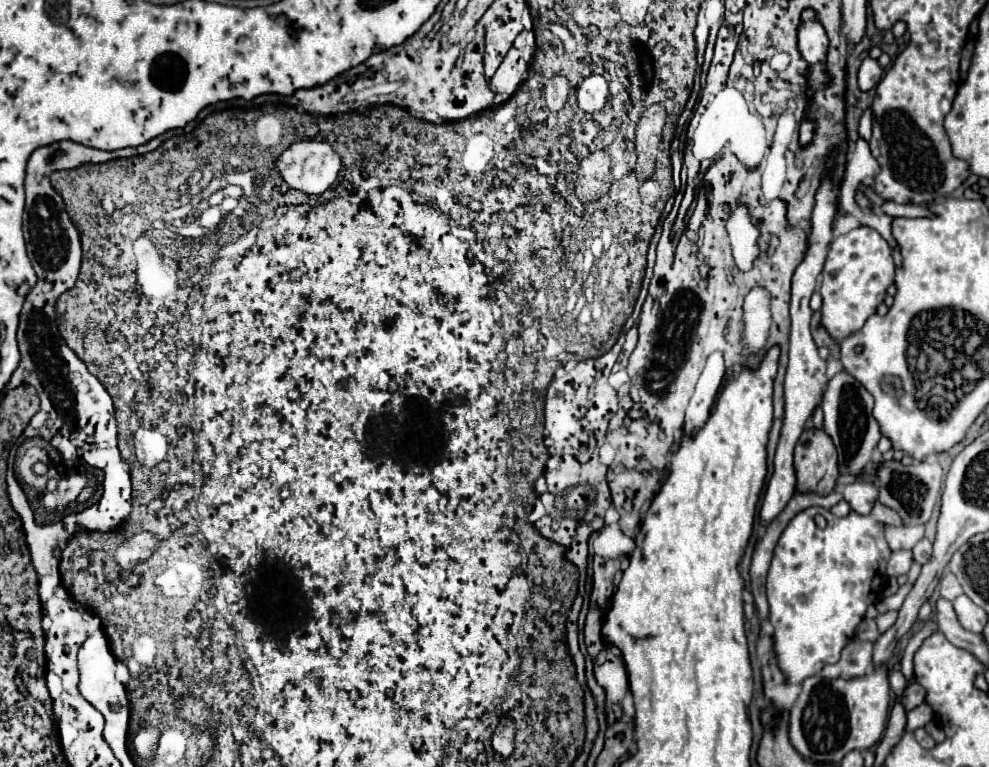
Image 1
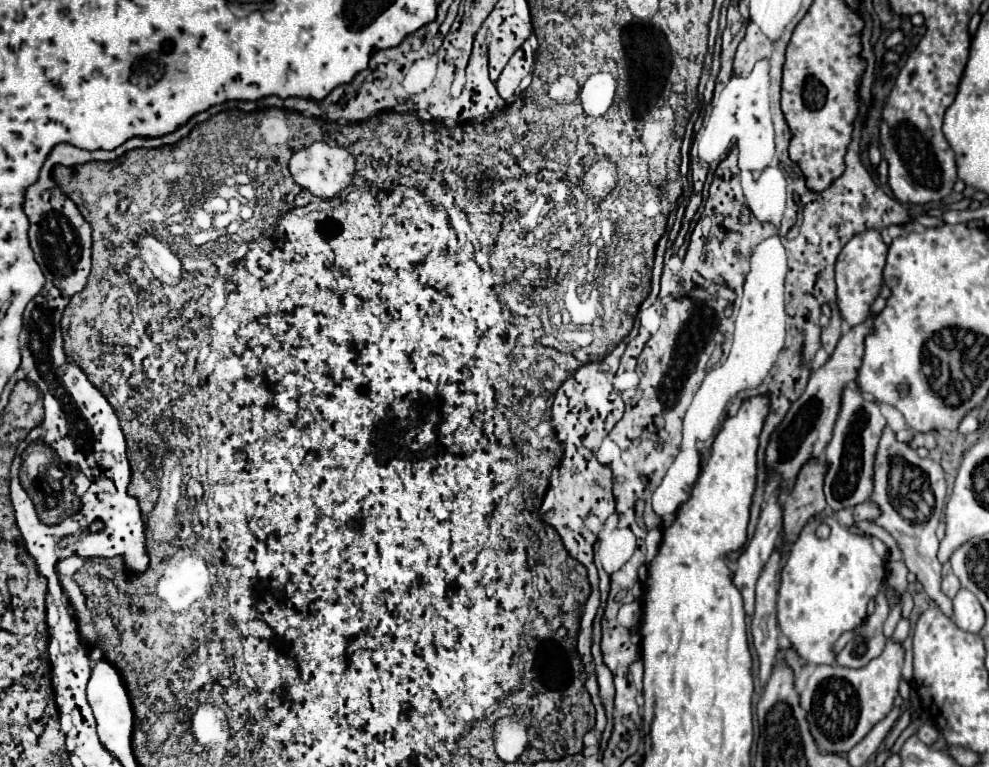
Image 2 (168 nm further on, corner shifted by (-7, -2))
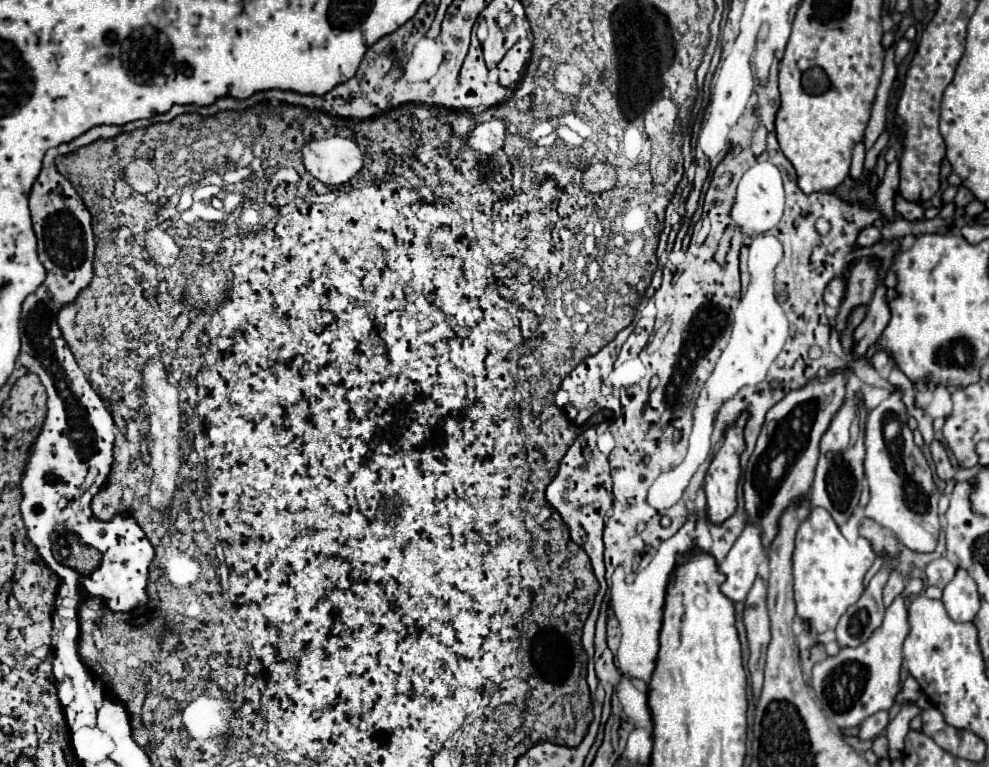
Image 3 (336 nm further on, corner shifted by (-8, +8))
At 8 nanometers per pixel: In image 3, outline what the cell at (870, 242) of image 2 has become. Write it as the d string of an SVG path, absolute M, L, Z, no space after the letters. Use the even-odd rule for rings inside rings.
M867 226L867 228L861 230L861 234L857 238L857 244L859 246L871 246L871 244L875 244L879 240L881 240L881 232L875 226Z

